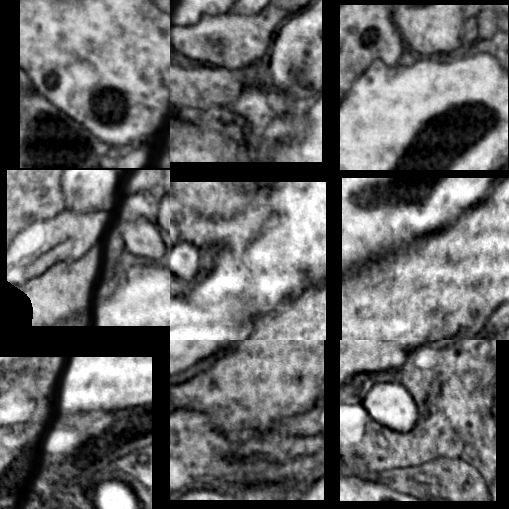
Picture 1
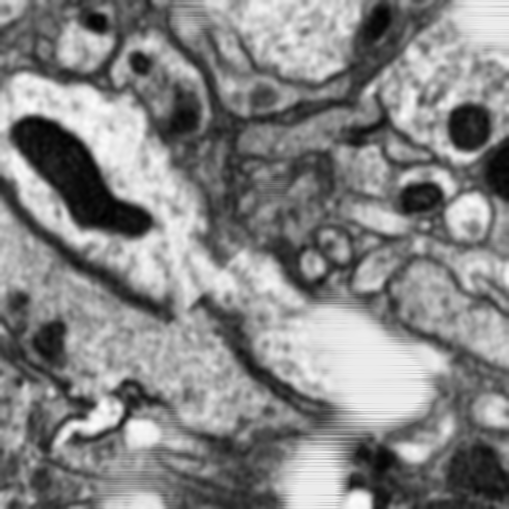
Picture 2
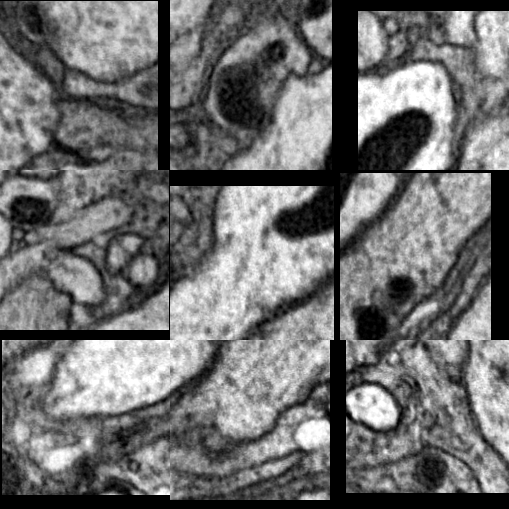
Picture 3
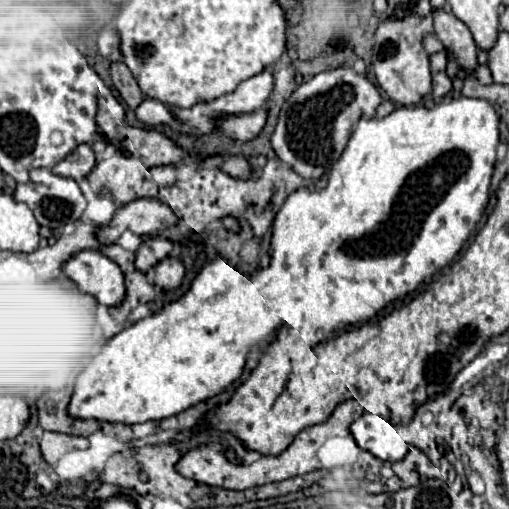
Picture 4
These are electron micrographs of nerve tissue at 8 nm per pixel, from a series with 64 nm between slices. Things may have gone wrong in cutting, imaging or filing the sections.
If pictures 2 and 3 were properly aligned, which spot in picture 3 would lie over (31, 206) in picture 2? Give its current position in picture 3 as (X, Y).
(382, 190)

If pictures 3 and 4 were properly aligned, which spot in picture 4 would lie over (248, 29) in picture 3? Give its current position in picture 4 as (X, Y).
(322, 66)

